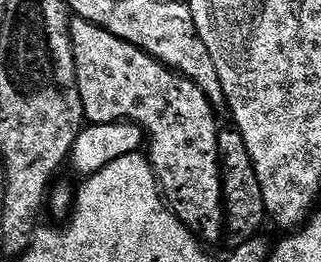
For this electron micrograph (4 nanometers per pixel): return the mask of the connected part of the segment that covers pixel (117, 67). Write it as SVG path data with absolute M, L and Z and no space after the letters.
M74 16L70 21L70 41L72 42L74 61L76 62L76 82L80 90L83 117L90 124L107 124L108 122L116 122L117 120L129 120L141 126L145 139L148 141L148 159L150 165L154 168L154 173L158 179L158 187L162 189L164 199L170 206L170 211L176 214L176 218L180 218L180 222L184 222L186 229L197 240L202 241L203 245L211 246L210 244L216 243L217 240L221 241L226 231L226 210L222 202L222 163L218 157L220 123L218 124L217 118L214 117L214 112L216 112L215 105L211 104L209 98L204 94L204 90L200 90L200 86L193 84L188 77L164 67L156 58L152 58L144 50L140 50L136 46L124 42L124 38L116 38L116 34L108 34L108 30L104 30L92 22L84 22L84 18L80 18L79 16Z

